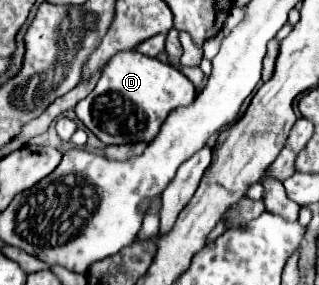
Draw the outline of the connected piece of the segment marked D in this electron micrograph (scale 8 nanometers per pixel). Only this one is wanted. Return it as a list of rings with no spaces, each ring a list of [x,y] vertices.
[[[122,50],[116,52],[104,66],[96,88],[76,104],[76,116],[80,122],[84,122],[84,126],[94,132],[106,146],[108,144],[136,144],[136,142],[148,142],[154,140],[154,136],[158,134],[162,122],[166,120],[166,116],[178,108],[178,106],[186,106],[194,100],[194,84],[174,66],[164,64],[156,58],[150,58],[146,54],[140,54],[136,50]]]

